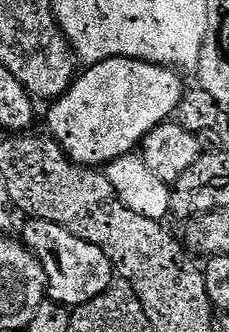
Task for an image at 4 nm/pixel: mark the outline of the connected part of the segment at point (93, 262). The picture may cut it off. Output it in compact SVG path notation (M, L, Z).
M35 218L27 223L20 238L42 261L49 301L59 302L67 308L83 306L88 300L100 296L100 292L104 292L116 281L114 265L108 256L104 256L96 244L88 244L86 237L68 232L60 224L52 224L48 220Z

